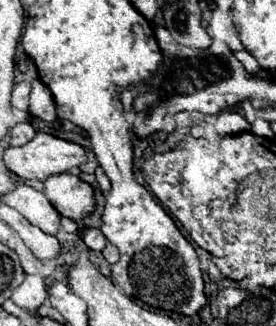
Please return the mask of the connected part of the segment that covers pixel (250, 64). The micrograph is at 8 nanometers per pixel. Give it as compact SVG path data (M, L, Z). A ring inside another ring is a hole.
M240 50L240 52L234 52L236 54L236 60L244 66L244 70L248 70L250 74L256 74L258 70L260 70L260 66L258 66L258 62L246 52L246 50Z

